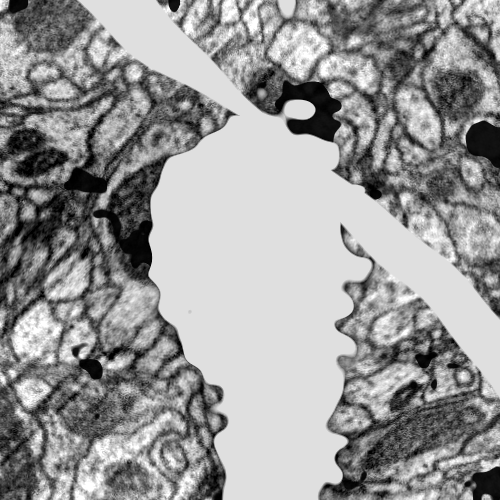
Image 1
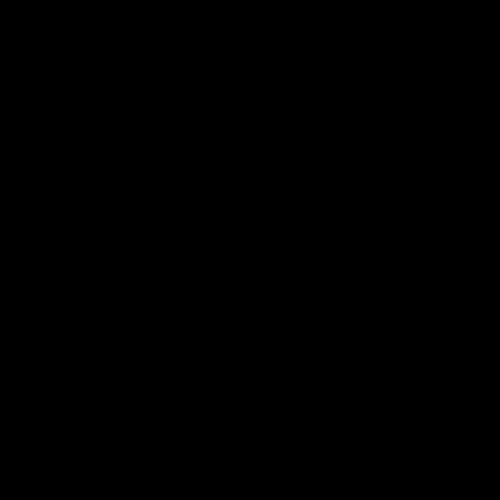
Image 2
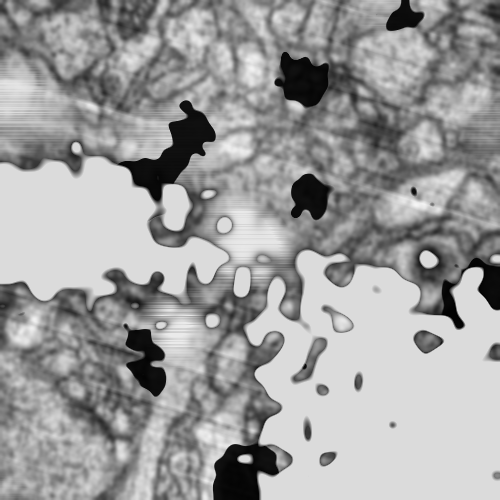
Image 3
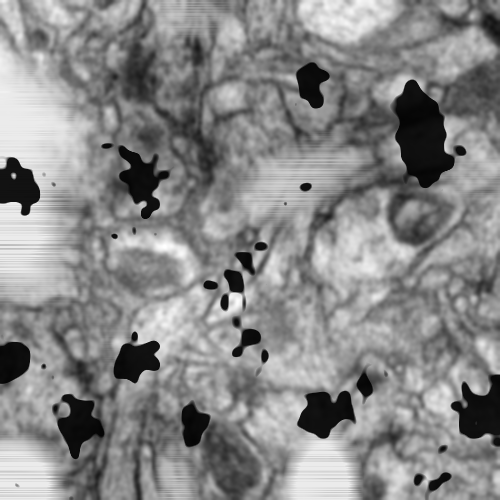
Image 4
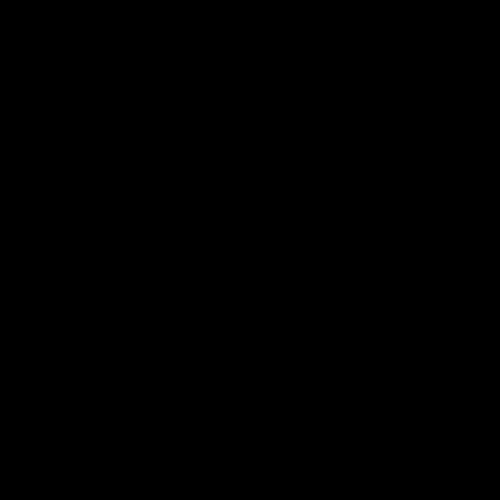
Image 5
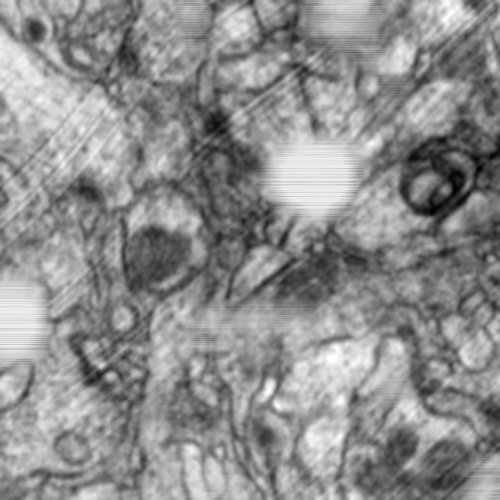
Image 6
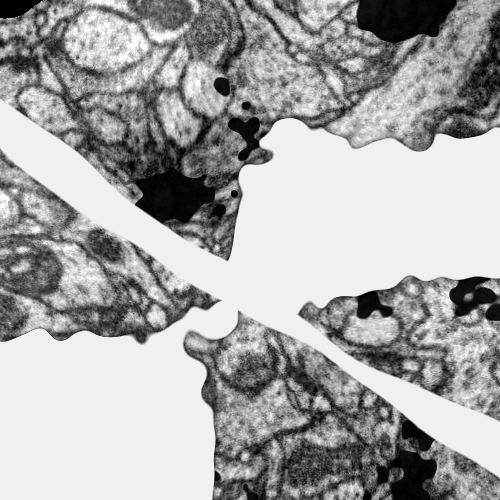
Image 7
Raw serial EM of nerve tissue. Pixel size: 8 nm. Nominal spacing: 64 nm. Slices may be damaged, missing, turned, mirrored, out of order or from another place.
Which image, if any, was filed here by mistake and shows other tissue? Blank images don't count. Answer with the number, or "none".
1

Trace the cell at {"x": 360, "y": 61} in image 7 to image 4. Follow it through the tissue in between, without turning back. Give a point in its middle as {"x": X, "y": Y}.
{"x": 113, "y": 59}

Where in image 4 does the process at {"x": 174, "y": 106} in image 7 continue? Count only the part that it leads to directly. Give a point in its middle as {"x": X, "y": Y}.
{"x": 234, "y": 96}

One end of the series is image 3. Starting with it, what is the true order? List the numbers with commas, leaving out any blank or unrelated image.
3, 4, 6, 7

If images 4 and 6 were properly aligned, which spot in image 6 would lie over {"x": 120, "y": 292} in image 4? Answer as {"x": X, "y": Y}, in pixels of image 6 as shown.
{"x": 136, "y": 290}

